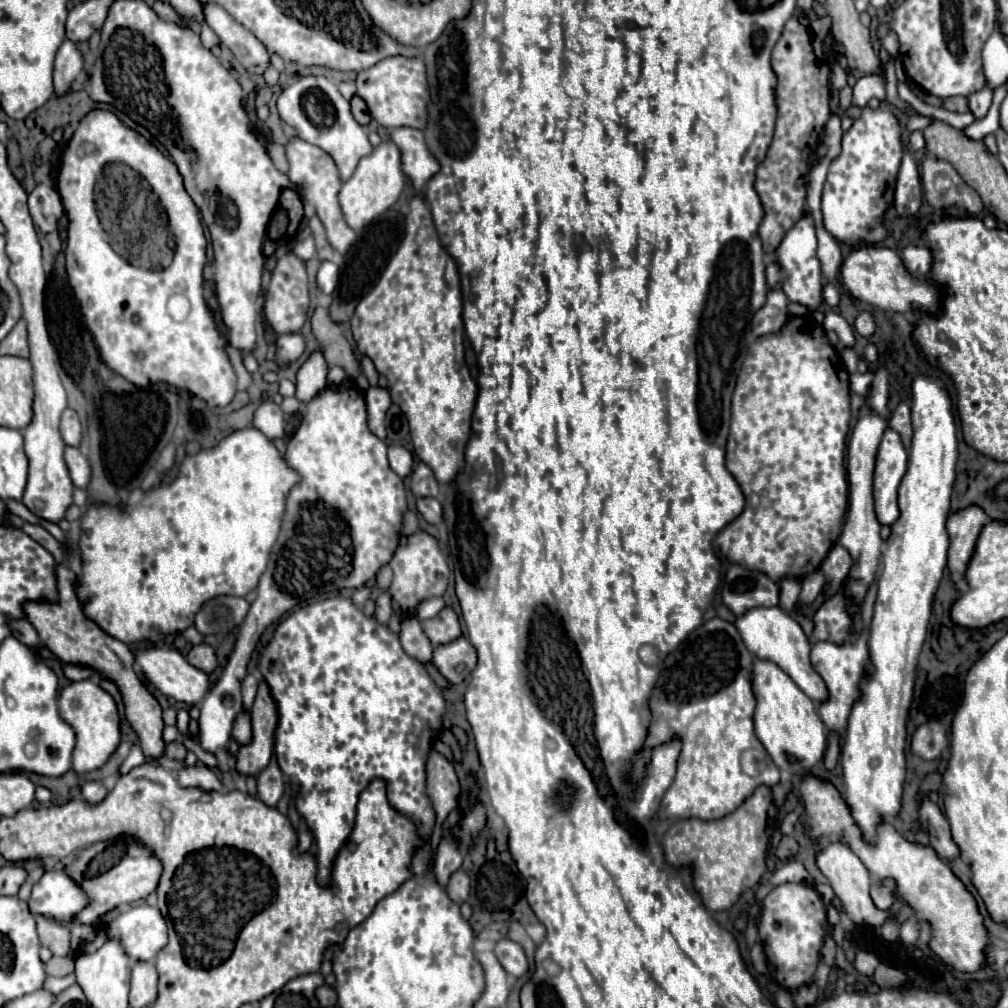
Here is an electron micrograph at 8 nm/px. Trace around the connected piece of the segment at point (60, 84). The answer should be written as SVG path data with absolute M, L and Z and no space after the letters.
M64 39L64 43L60 45L56 53L56 63L54 63L54 91L66 93L72 81L82 71L82 67L84 67L84 61L82 61L80 51L76 49L72 41Z

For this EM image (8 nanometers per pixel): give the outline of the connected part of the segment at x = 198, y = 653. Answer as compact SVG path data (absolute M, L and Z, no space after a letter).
M200 643L200 645L192 647L186 659L188 659L190 665L194 665L196 669L202 669L204 673L212 673L216 669L216 665L218 665L214 649L210 645L206 645L206 643Z

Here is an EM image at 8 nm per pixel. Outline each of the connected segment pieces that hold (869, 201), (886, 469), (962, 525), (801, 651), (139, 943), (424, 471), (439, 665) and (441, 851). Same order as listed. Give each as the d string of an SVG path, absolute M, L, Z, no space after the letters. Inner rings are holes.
M864 107L862 115L854 121L852 129L844 133L842 137L840 157L834 159L828 169L828 177L826 177L824 193L822 193L822 217L824 217L826 231L832 233L838 241L844 241L848 245L878 243L886 239L888 229L882 217L894 199L894 187L896 187L896 175L900 169L900 161L902 161L902 127L898 119L888 109Z
M886 429L876 453L874 469L874 503L876 517L882 525L892 525L898 519L898 485L906 473L908 453L894 429Z
M976 505L954 511L948 517L948 521L946 521L946 529L950 535L948 567L952 573L964 575L968 561L972 559L980 529L986 525L986 521L988 521L988 515Z
M754 607L746 611L742 617L738 617L734 625L742 633L742 641L746 649L750 649L750 653L754 653L758 659L768 659L780 665L816 705L830 697L826 683L810 665L810 643L807 636L802 631L802 627L780 607Z
M136 905L136 907L130 907L126 911L120 911L118 917L106 925L106 929L100 929L96 931L96 937L94 941L90 941L90 945L86 945L84 953L94 953L94 949L100 949L106 941L110 939L116 939L122 943L122 947L126 949L126 955L132 959L132 961L152 961L158 951L166 945L168 941L168 927L166 927L166 921L164 917L160 915L158 907L150 907L150 905Z
M418 463L410 475L410 491L414 497L438 497L440 485L426 463Z
M458 637L456 641L452 641L448 645L436 647L432 663L450 683L456 685L456 683L462 683L464 675L474 669L474 665L476 665L476 649L474 649L474 645L470 645L470 641L466 637ZM460 663L466 665L464 673L456 671L456 665L460 665Z
M442 837L440 845L438 845L436 861L434 861L434 877L436 877L436 881L442 887L446 887L448 879L452 877L454 871L460 869L460 865L462 865L462 855L460 855L458 845L452 839Z

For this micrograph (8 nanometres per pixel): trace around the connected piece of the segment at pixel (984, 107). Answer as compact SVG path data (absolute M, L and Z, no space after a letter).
M984 87L978 93L968 95L968 109L976 119L982 119L988 113L990 103L992 103L992 89L988 89L988 87Z

